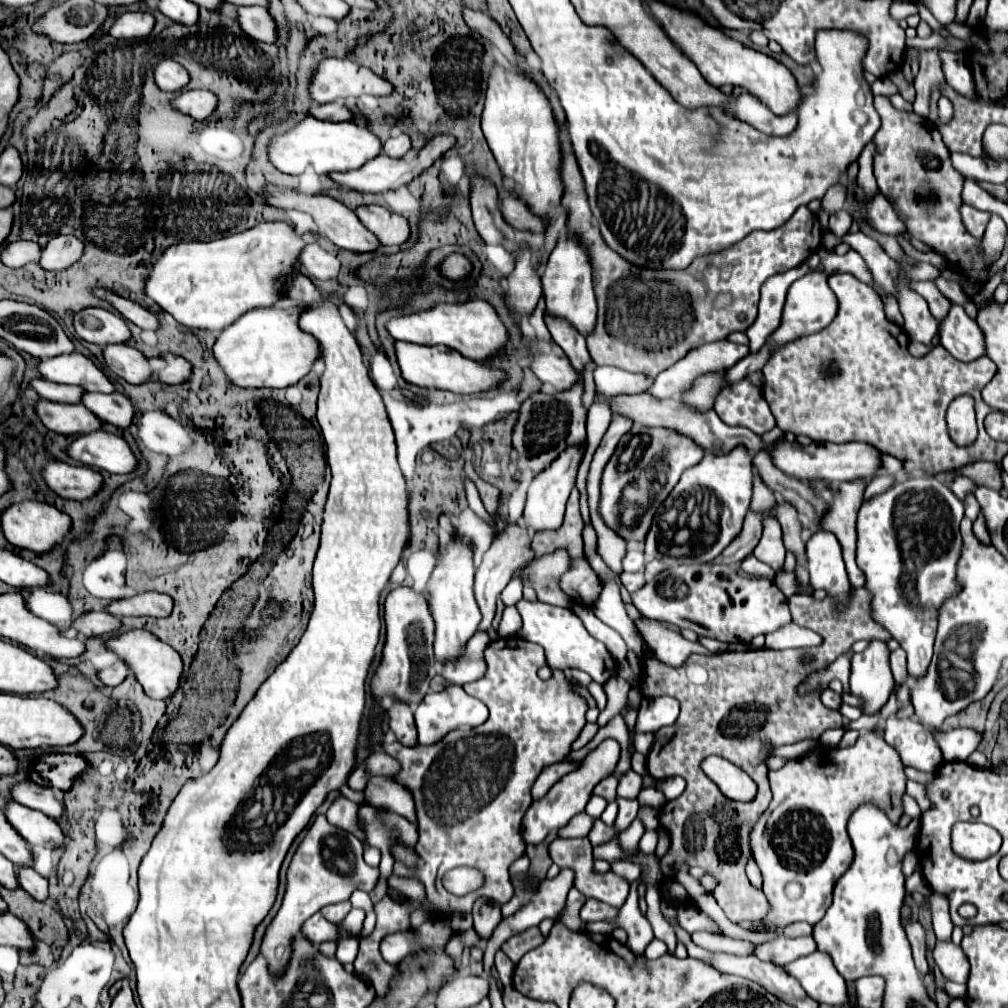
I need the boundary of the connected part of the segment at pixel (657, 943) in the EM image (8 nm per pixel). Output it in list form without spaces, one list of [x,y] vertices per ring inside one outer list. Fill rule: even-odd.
[[[654,938],[654,942],[648,944],[648,948],[646,948],[646,952],[644,952],[644,956],[646,956],[648,960],[656,960],[656,958],[660,958],[660,956],[664,956],[664,954],[668,954],[668,946],[666,946],[662,940],[656,940],[656,938]]]

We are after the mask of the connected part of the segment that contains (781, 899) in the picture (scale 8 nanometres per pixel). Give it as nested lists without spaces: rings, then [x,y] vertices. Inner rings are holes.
[[[862,732],[854,746],[848,748],[818,746],[800,758],[788,758],[784,768],[768,772],[772,802],[750,830],[752,856],[762,872],[762,890],[772,906],[770,914],[766,916],[768,922],[774,922],[778,928],[784,928],[786,924],[792,922],[817,924],[822,920],[824,912],[832,904],[832,888],[836,880],[846,872],[854,858],[854,850],[846,834],[846,822],[852,810],[860,802],[872,800],[878,806],[884,806],[884,812],[896,824],[902,816],[900,798],[906,786],[906,776],[902,768],[904,766],[900,762],[900,756],[896,754],[896,750],[892,750],[892,746],[884,742],[882,736]]]

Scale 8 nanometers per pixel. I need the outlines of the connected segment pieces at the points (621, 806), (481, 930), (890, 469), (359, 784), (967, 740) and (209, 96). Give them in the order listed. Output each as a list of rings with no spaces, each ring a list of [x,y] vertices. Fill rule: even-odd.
[[[616,796],[616,802],[618,802],[618,818],[616,818],[616,826],[620,830],[628,828],[630,822],[636,818],[638,810],[640,810],[640,804],[638,800],[628,800],[628,798],[622,798],[622,796]]]
[[[480,898],[480,900],[476,900],[472,914],[474,914],[474,928],[480,934],[480,938],[490,940],[494,928],[502,922],[500,906],[492,904],[488,898]]]
[[[882,454],[880,456],[880,468],[882,468],[882,472],[888,472],[888,474],[898,474],[898,472],[902,472],[902,462],[900,460],[896,460],[894,456],[890,456],[890,454]]]
[[[356,768],[348,778],[348,786],[354,790],[364,790],[366,782],[368,782],[368,774],[364,772],[364,768]]]
[[[956,728],[956,730],[940,730],[934,732],[938,746],[942,748],[946,762],[958,762],[968,760],[968,756],[976,750],[982,734],[968,728]]]
[[[182,90],[170,104],[182,114],[188,114],[196,120],[204,120],[214,112],[216,102],[216,96],[208,90]]]

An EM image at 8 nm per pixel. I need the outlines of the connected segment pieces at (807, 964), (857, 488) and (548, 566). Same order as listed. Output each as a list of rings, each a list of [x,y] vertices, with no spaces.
[[[812,952],[796,962],[784,966],[784,970],[794,976],[802,988],[820,1004],[828,1006],[848,1006],[848,988],[842,982],[842,976],[836,972],[828,954]]]
[[[868,480],[840,482],[838,486],[830,484],[828,492],[832,494],[832,502],[820,520],[822,530],[838,536],[850,584],[856,588],[864,586],[864,574],[856,564],[856,518],[864,500],[866,484]]]
[[[558,550],[554,554],[534,560],[528,568],[528,574],[522,576],[522,580],[524,584],[534,586],[540,602],[570,608],[572,606],[570,598],[558,586],[558,578],[560,574],[564,574],[568,564],[570,564],[568,554],[564,554],[564,550]]]

